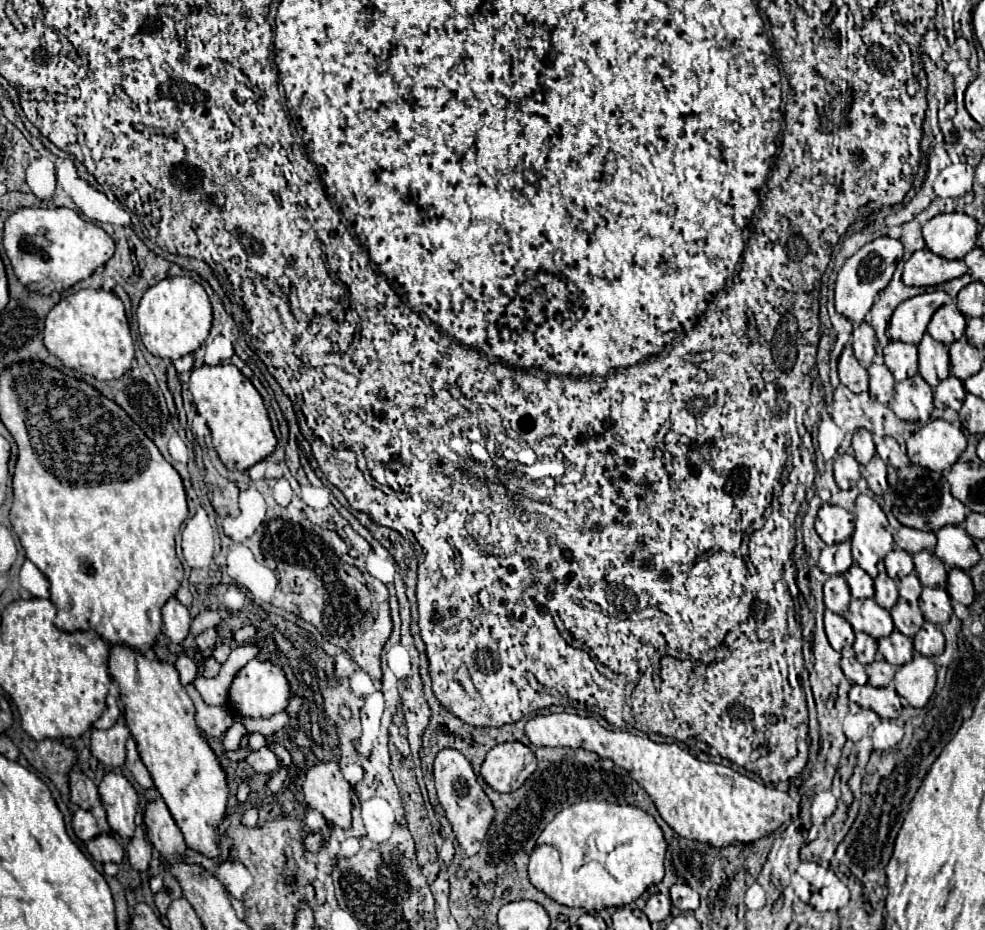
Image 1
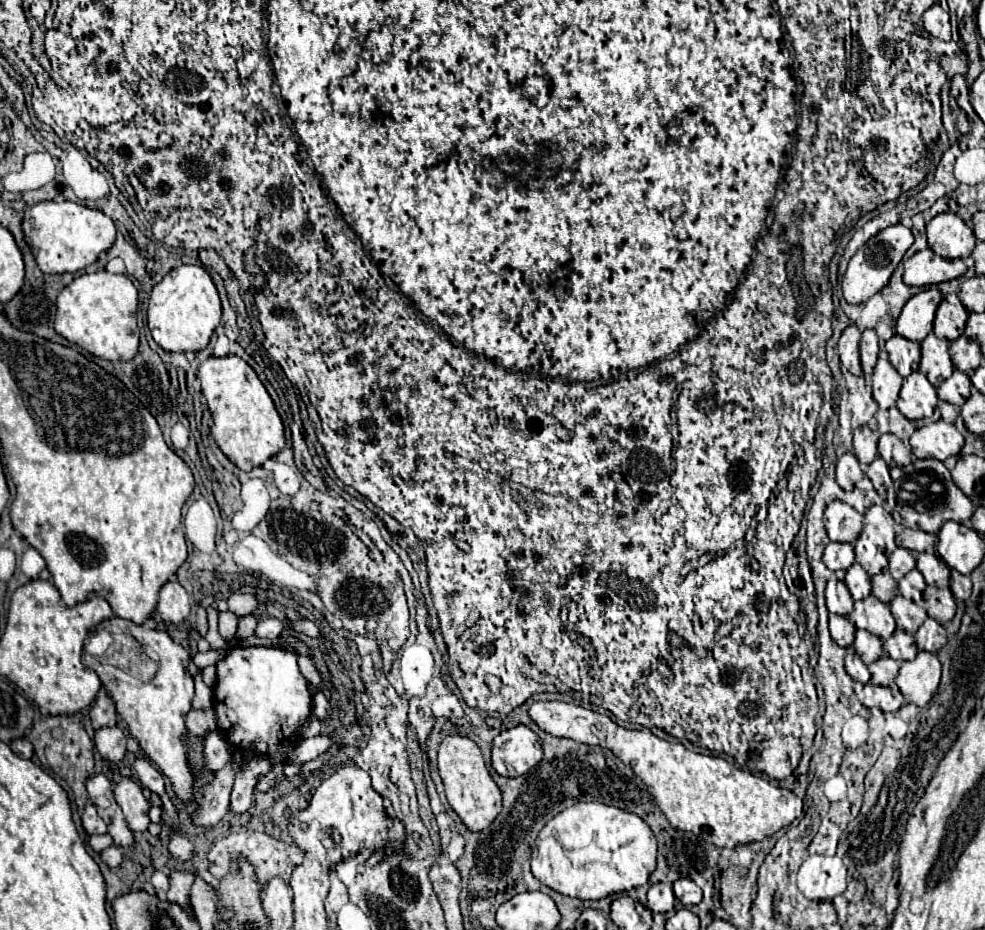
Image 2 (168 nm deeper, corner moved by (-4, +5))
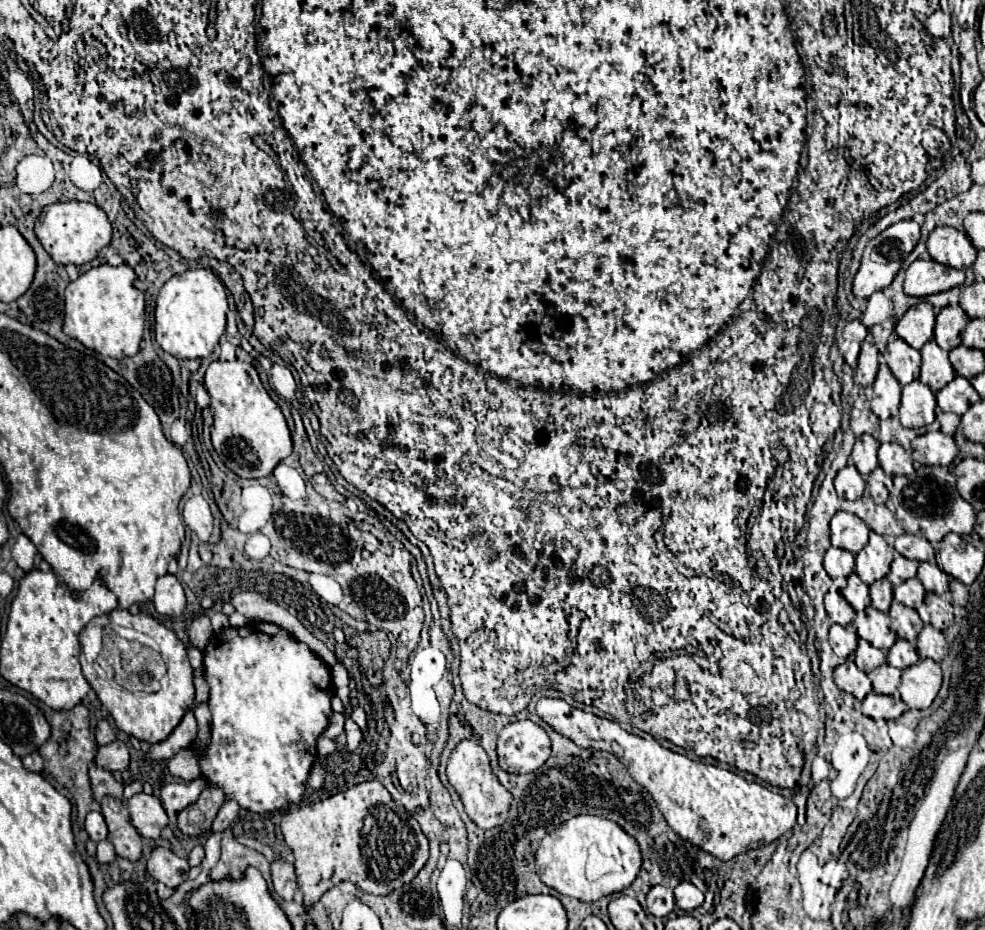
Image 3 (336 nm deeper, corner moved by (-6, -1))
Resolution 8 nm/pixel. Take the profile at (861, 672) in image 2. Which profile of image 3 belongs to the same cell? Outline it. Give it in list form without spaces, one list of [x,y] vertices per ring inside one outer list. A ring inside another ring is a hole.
[[[846,660],[834,670],[834,682],[840,690],[854,694],[858,700],[862,700],[866,694],[872,692],[872,684],[866,676],[866,672],[858,670],[854,660]]]

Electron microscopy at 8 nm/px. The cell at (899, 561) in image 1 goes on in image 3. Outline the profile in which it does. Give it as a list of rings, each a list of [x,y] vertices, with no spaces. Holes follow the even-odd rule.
[[[896,554],[886,578],[892,582],[892,586],[898,586],[898,584],[906,582],[908,578],[914,578],[916,570],[918,570],[918,562],[916,560],[908,560],[908,558]]]

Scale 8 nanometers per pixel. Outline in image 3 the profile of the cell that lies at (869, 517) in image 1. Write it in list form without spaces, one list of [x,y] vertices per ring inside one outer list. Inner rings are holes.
[[[870,532],[870,542],[856,554],[856,574],[864,584],[884,578],[894,560],[894,546],[882,534]]]

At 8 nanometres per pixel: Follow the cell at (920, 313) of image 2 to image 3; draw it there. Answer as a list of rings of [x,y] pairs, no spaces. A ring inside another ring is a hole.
[[[920,300],[900,318],[900,322],[896,324],[896,334],[912,348],[920,350],[934,336],[934,324],[936,324],[934,320],[936,314],[932,304]]]

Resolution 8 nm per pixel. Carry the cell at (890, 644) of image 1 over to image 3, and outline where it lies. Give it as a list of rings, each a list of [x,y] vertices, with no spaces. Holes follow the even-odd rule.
[[[896,640],[896,644],[888,650],[888,664],[894,668],[908,668],[920,660],[916,648],[908,640]]]

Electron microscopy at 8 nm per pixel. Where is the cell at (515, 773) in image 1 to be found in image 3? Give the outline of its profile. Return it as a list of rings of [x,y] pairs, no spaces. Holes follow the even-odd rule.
[[[518,720],[498,736],[498,764],[508,774],[528,774],[538,770],[550,756],[548,734],[530,720]]]

